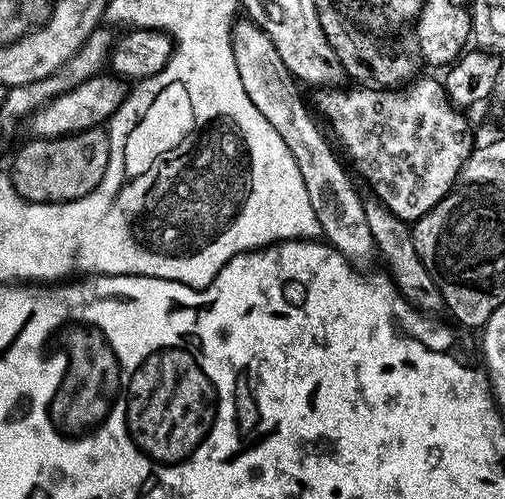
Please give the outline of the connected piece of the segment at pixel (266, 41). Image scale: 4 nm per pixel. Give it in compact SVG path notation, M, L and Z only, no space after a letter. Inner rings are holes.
M240 19L231 26L231 41L236 69L244 84L244 91L251 98L252 105L259 109L296 158L308 199L321 225L323 238L349 259L355 268L366 268L370 261L369 256L375 254L376 248L372 233L369 232L368 221L365 220L365 200L358 195L351 177L342 165L343 160L336 157L335 148L332 145L330 147L312 119L313 112L309 104L306 105L296 78L282 62L267 33L251 20Z

